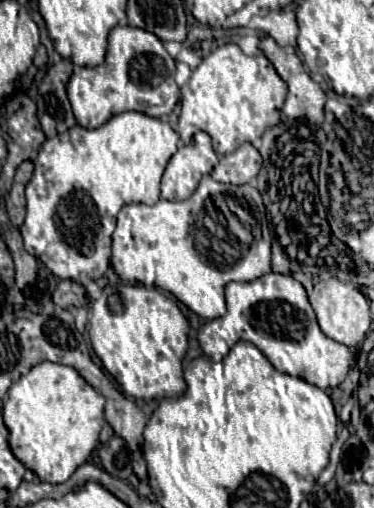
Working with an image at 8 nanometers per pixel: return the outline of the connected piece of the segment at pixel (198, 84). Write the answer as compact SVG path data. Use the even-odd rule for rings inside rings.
M224 44L202 60L192 72L190 82L180 90L182 110L178 126L182 142L188 144L196 130L204 130L210 134L214 150L228 154L244 142L254 142L266 128L280 122L280 108L284 106L288 86L264 54L246 56L236 44Z

